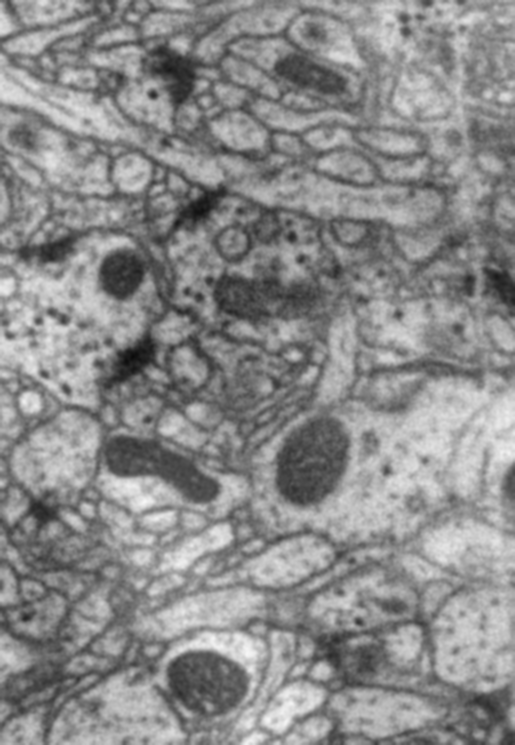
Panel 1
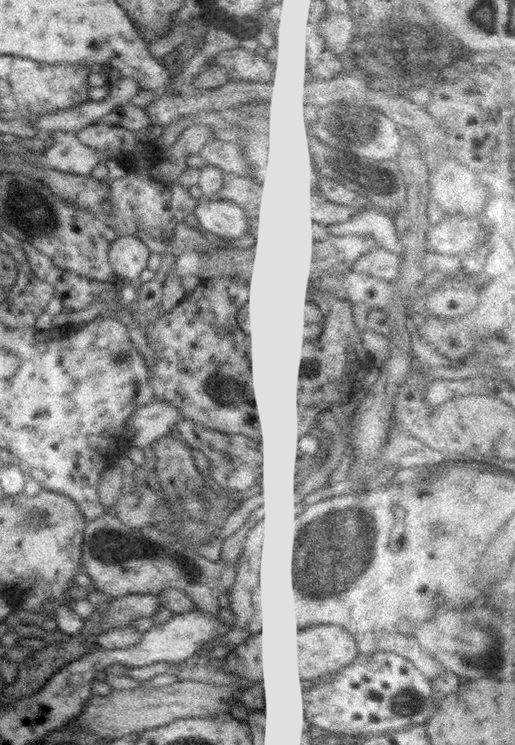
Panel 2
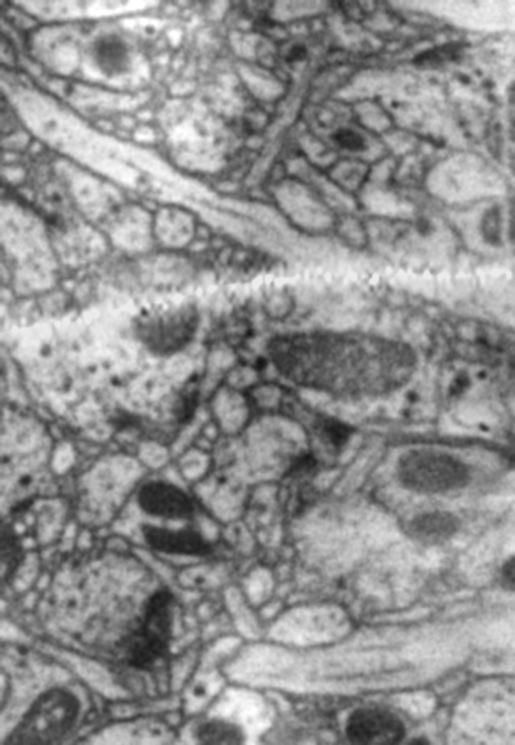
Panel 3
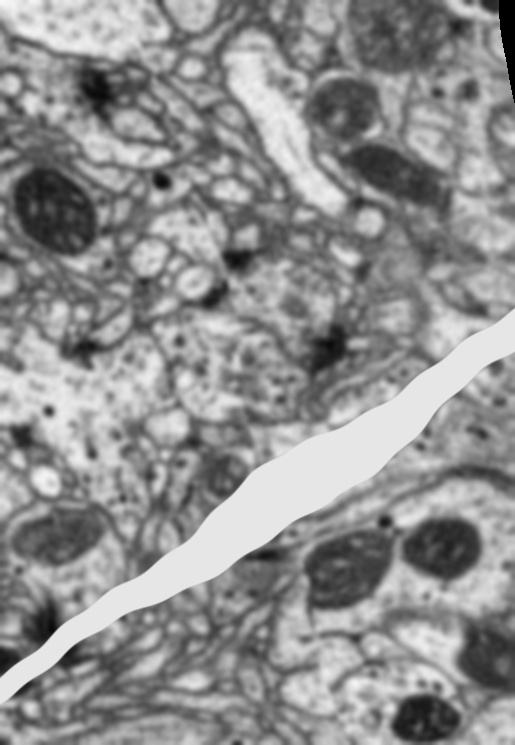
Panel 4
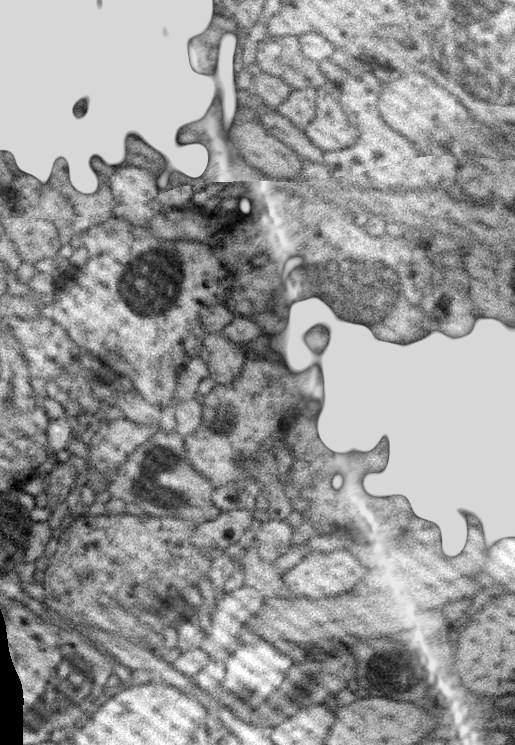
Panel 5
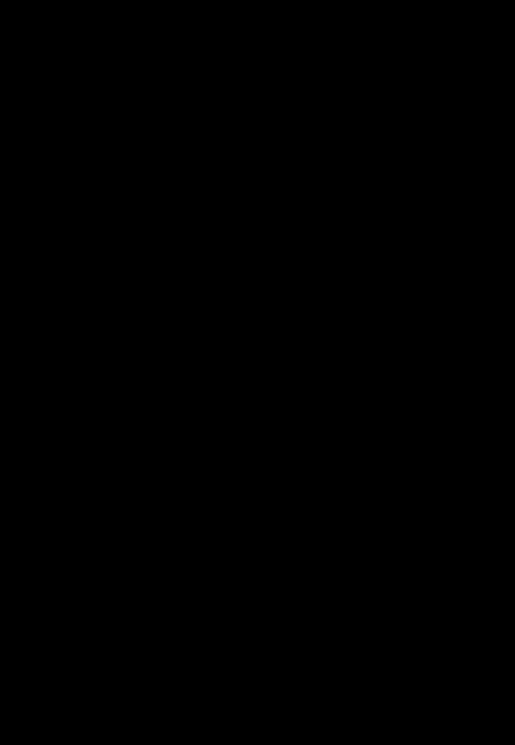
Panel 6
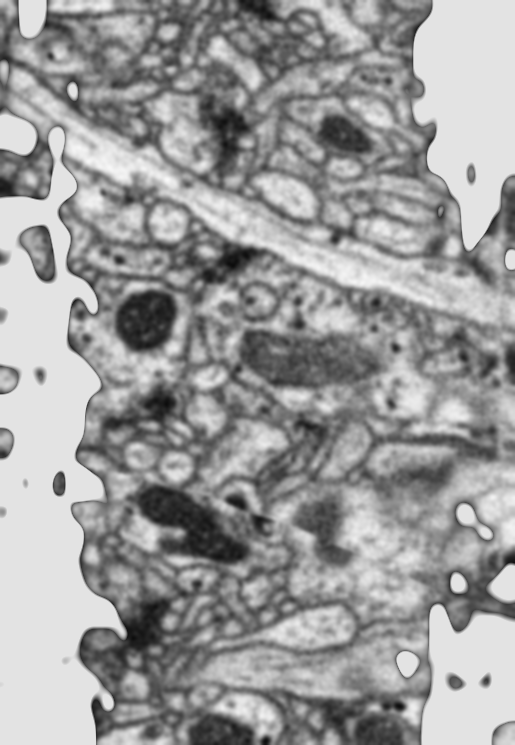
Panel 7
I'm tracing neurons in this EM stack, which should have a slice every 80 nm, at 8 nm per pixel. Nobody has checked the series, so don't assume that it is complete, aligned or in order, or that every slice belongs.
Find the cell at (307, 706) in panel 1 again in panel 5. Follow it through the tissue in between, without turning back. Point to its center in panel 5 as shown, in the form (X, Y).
(304, 734)

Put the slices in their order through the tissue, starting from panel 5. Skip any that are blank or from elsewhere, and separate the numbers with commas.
5, 3, 7, 1, 2, 4

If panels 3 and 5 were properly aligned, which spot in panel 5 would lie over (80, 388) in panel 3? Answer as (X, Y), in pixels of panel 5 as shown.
(71, 357)

